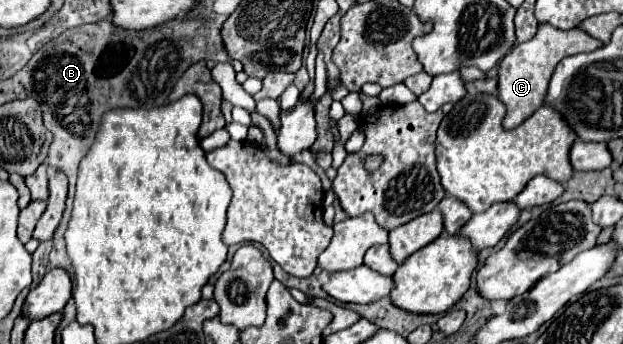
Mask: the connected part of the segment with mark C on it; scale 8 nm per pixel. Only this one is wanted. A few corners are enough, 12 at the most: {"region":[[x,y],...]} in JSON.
{"region":[[539,25],[499,65],[505,129],[543,103],[563,57],[603,43],[583,29]]}

